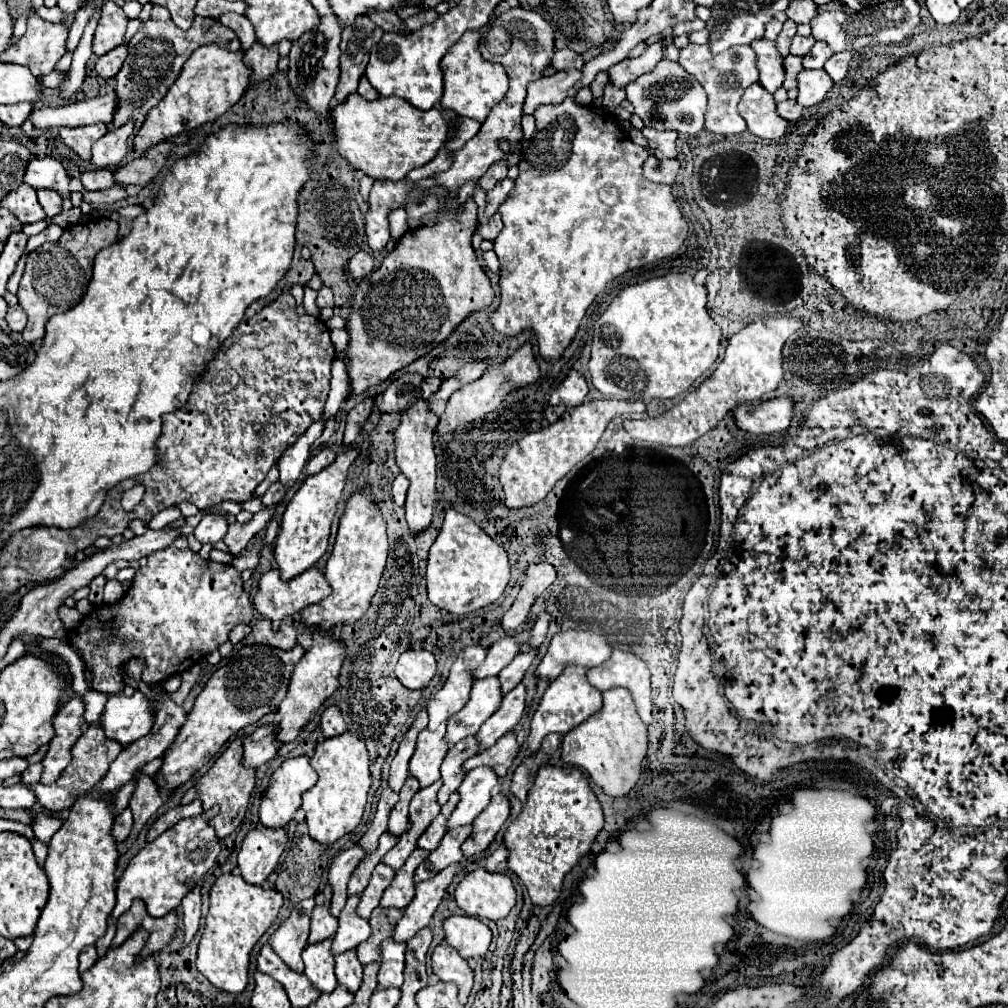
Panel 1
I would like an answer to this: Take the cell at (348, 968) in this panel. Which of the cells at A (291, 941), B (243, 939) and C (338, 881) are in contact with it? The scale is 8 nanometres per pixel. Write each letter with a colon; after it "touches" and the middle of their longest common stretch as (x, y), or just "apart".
A: apart
B: apart
C: apart

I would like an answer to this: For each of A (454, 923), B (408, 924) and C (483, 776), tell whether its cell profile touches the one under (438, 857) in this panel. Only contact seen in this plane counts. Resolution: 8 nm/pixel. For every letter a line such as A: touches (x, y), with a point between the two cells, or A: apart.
A: apart
B: touches (439, 871)
C: touches (458, 826)

